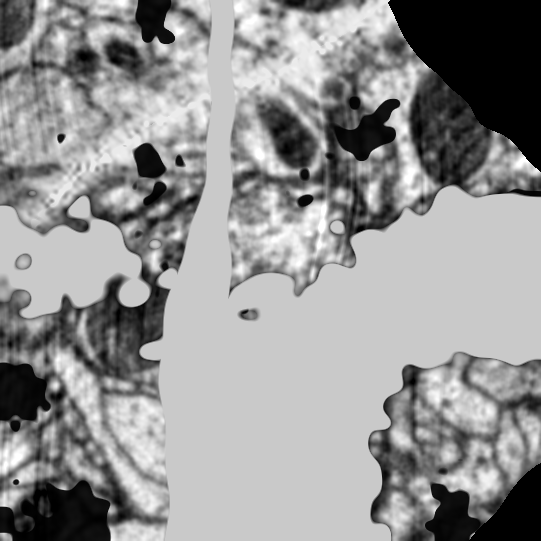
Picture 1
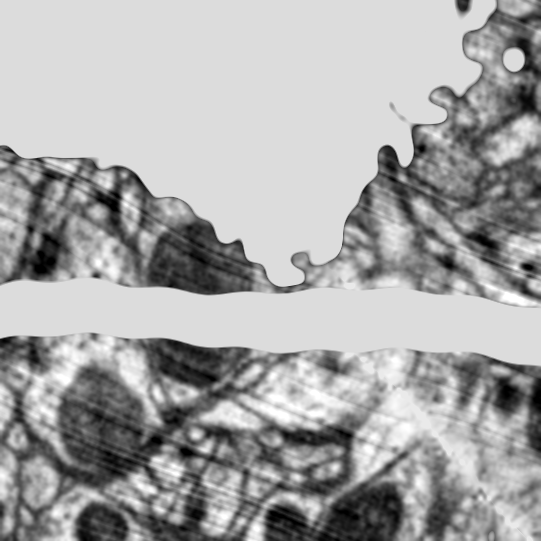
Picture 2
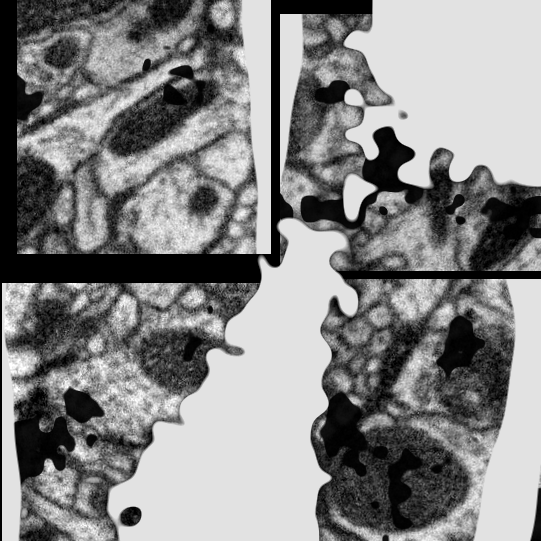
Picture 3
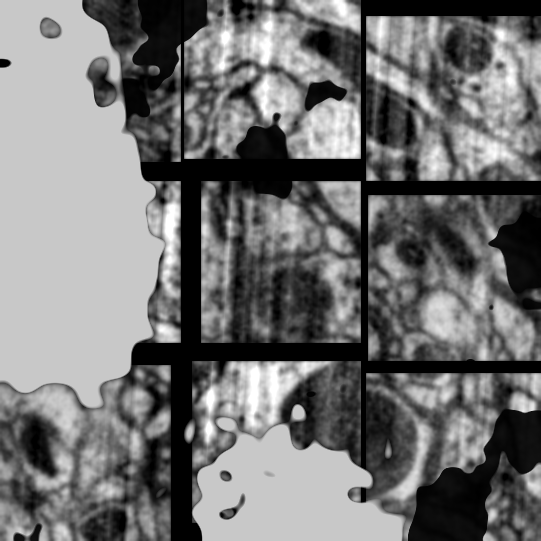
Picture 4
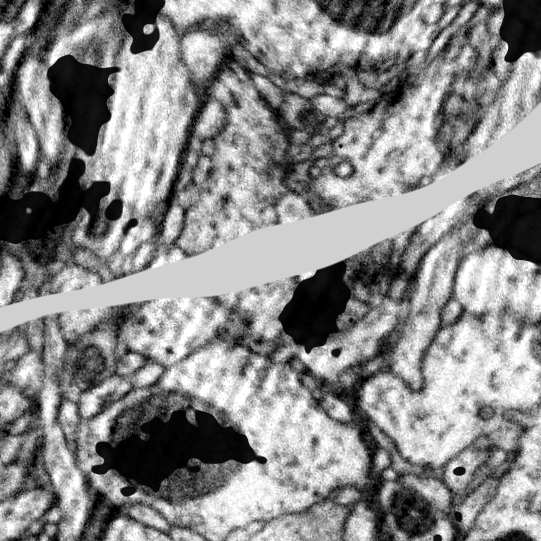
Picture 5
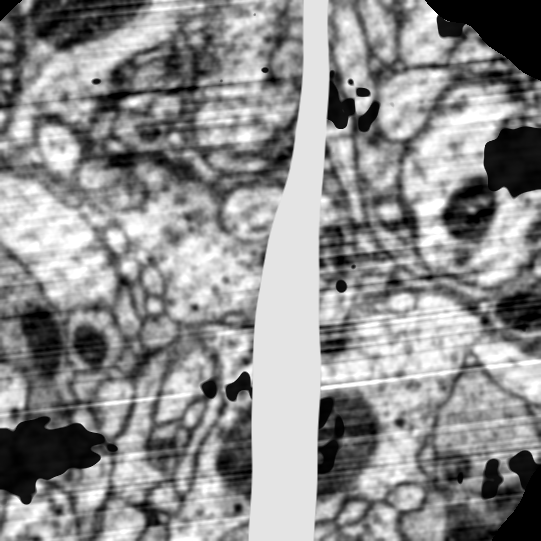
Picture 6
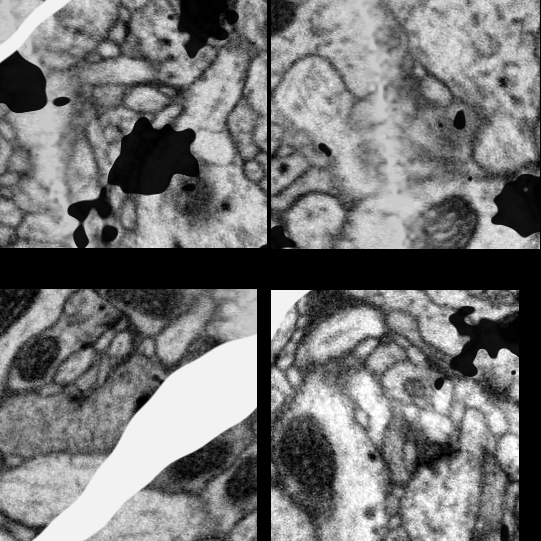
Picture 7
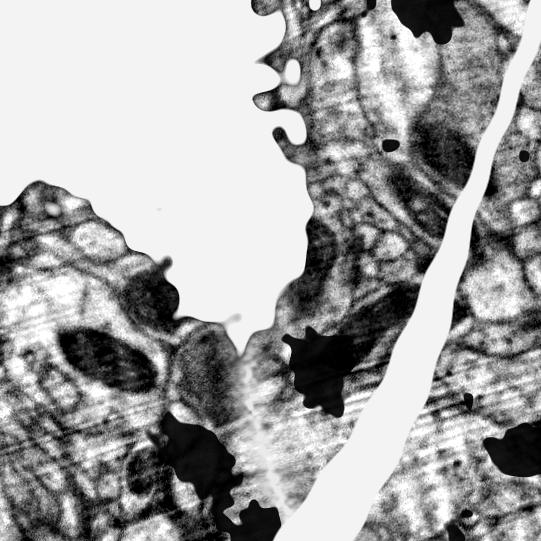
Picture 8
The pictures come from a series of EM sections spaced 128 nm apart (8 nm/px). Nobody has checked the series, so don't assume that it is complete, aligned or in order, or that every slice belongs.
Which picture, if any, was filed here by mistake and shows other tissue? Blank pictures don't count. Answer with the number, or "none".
none

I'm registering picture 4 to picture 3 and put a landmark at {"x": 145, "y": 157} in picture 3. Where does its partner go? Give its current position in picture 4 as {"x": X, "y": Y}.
{"x": 379, "y": 149}

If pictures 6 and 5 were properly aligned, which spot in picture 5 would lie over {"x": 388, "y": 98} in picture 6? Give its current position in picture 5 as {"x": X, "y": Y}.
{"x": 477, "y": 255}

